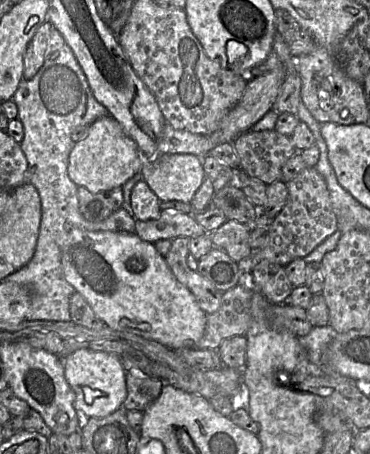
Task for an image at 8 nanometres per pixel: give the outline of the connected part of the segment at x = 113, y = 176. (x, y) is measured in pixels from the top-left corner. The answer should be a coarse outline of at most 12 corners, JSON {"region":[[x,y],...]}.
{"region":[[108,115],[69,155],[68,175],[92,193],[140,173],[136,142]]}

